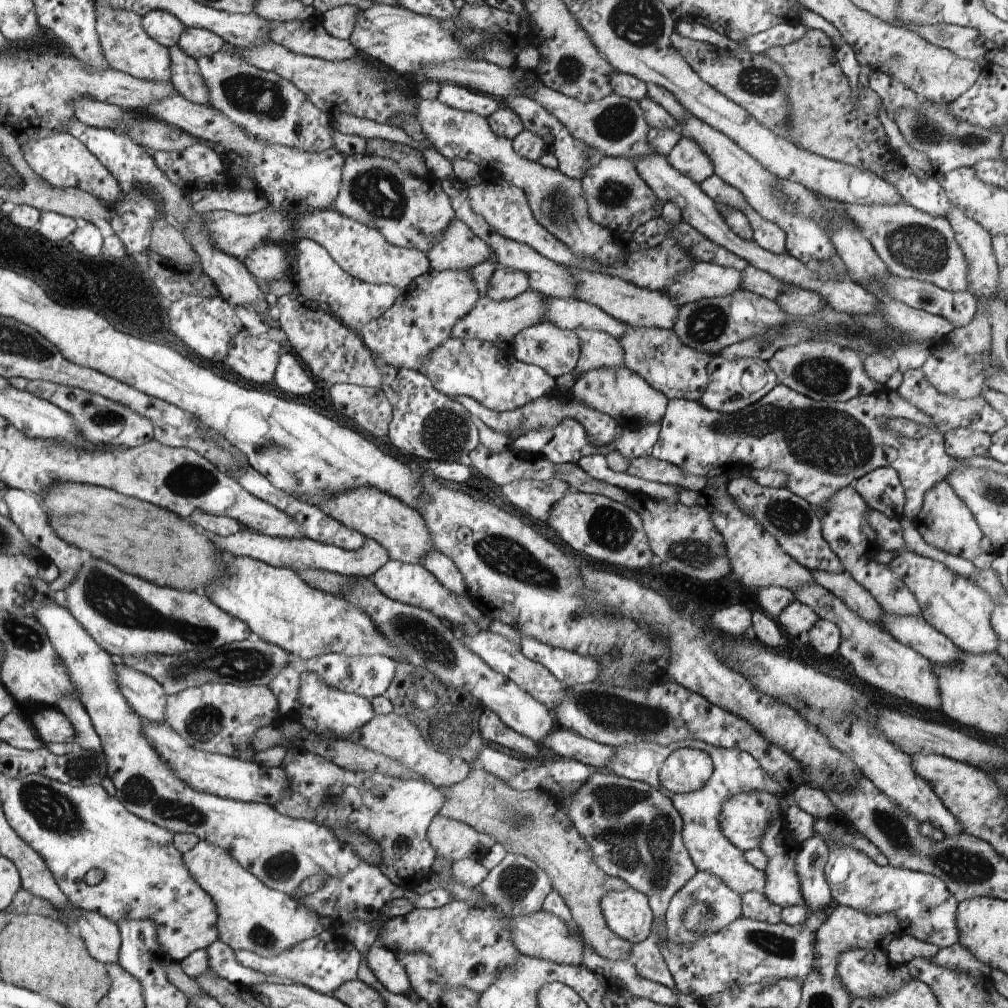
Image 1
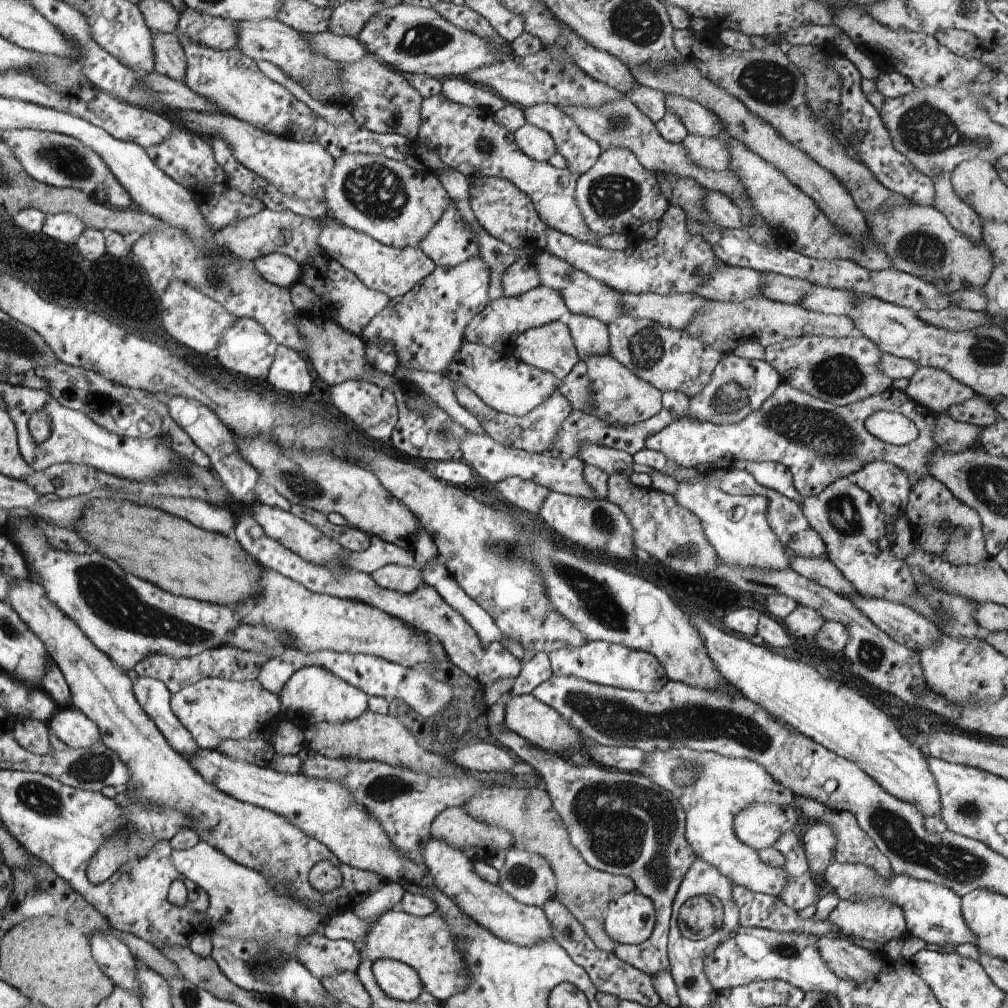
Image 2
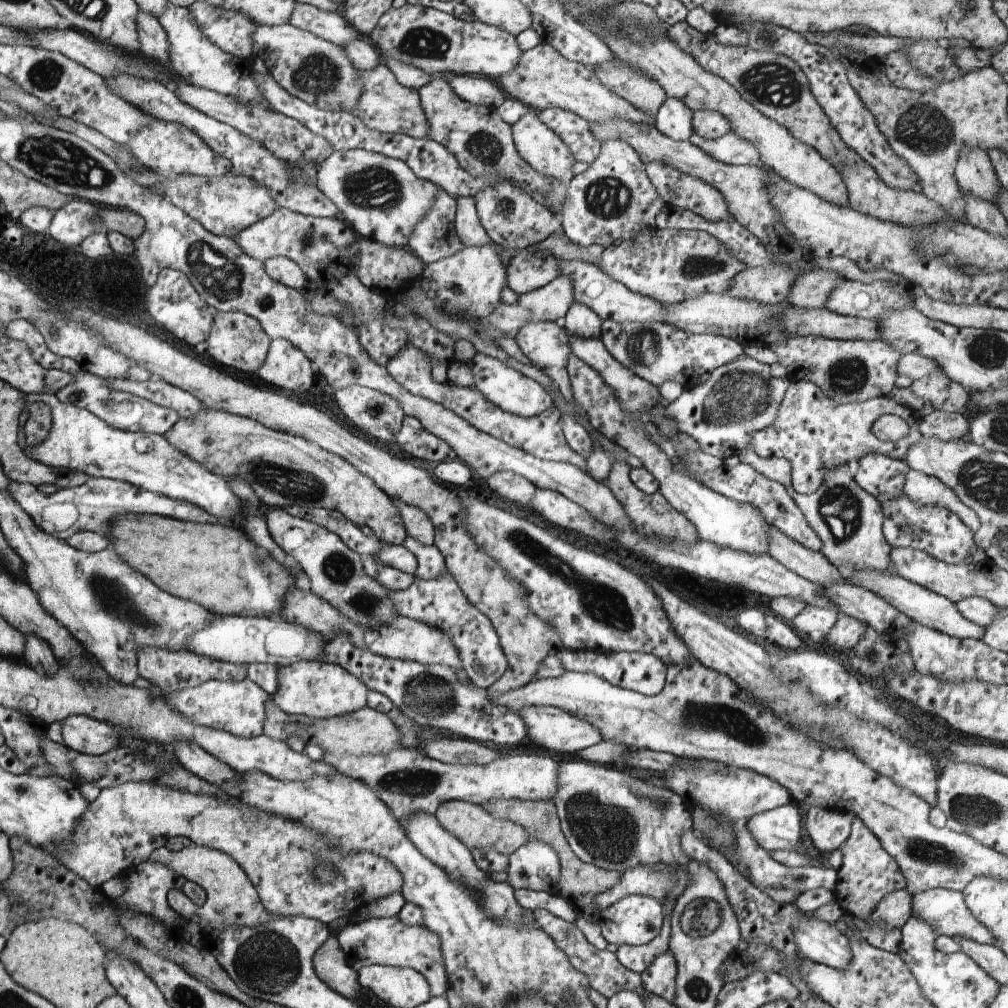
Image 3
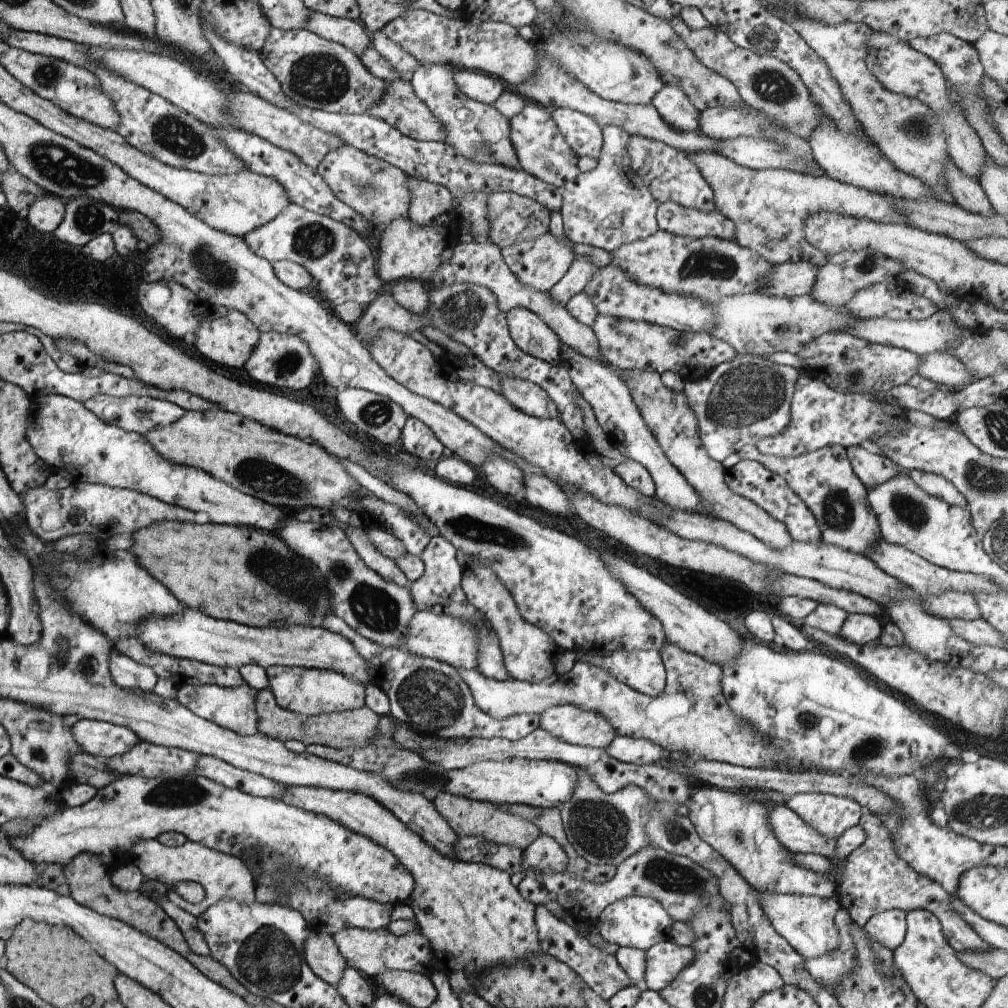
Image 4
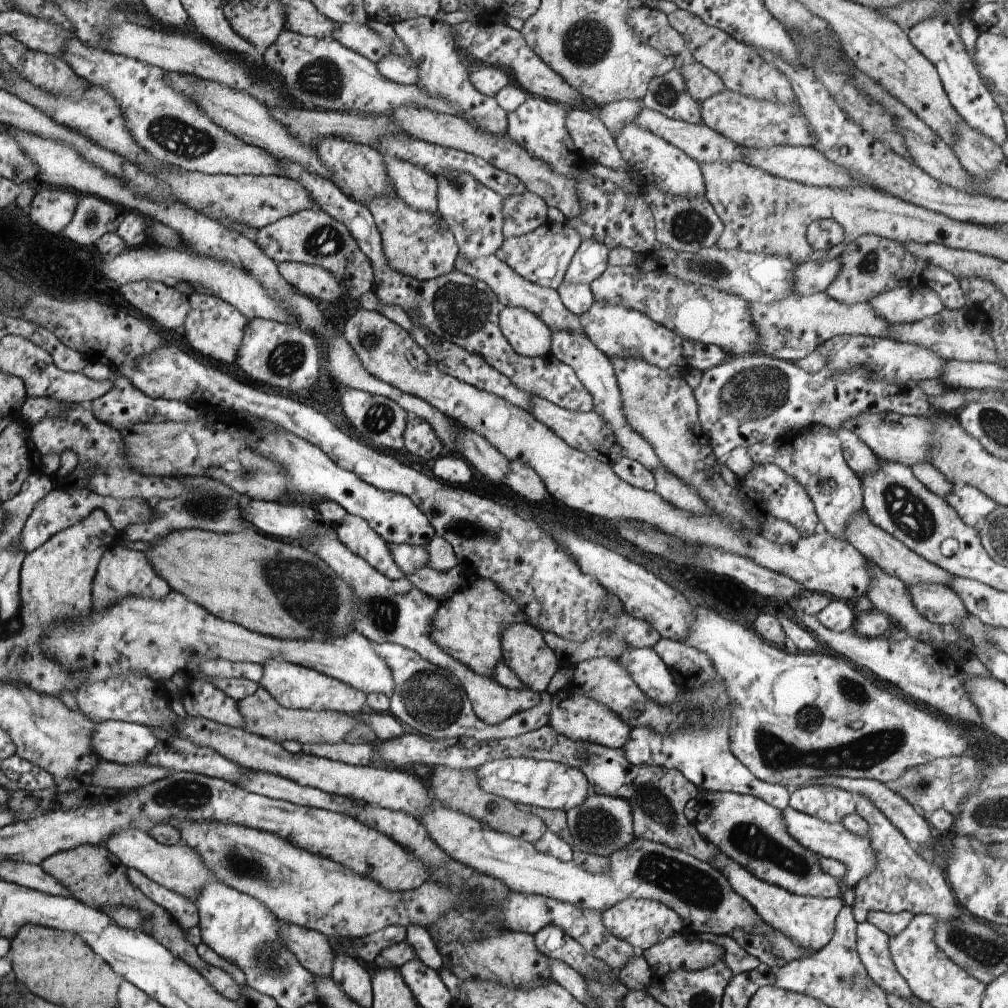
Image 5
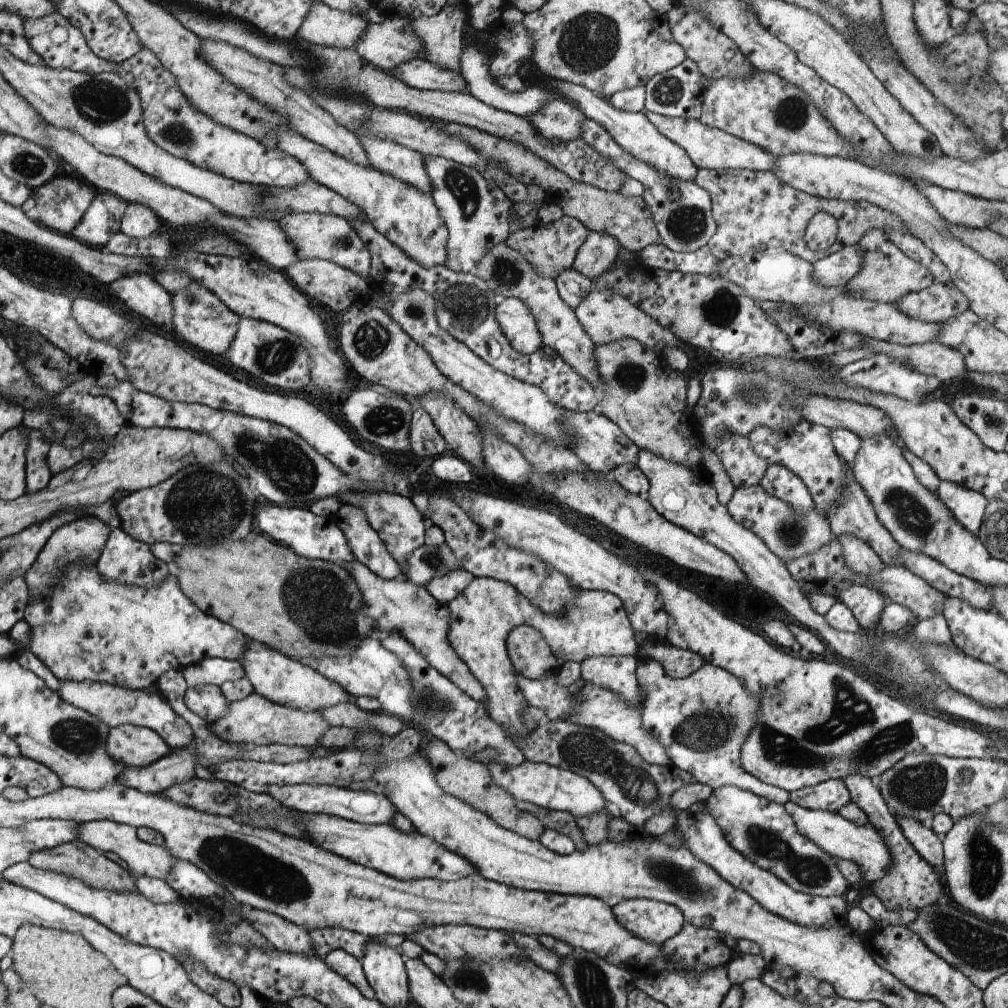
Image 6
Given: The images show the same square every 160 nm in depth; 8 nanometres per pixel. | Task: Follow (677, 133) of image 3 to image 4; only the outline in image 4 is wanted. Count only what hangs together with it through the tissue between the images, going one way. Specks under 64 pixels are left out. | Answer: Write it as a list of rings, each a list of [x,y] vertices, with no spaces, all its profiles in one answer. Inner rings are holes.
[[[664,84],[657,94],[653,94],[649,105],[659,114],[659,117],[667,126],[675,130],[695,130],[698,128],[699,111],[697,111],[681,88],[673,84]]]

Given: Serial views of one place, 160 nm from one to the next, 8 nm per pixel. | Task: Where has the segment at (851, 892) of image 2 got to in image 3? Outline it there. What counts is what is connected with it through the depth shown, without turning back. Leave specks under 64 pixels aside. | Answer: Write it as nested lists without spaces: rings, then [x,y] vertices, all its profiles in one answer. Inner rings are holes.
[[[935,887],[910,895],[910,916],[926,922],[938,936],[961,937],[979,944],[990,945],[994,941],[992,934],[972,916],[965,906],[962,891]]]

